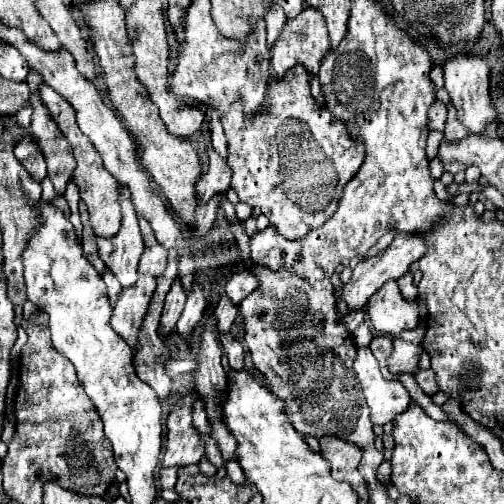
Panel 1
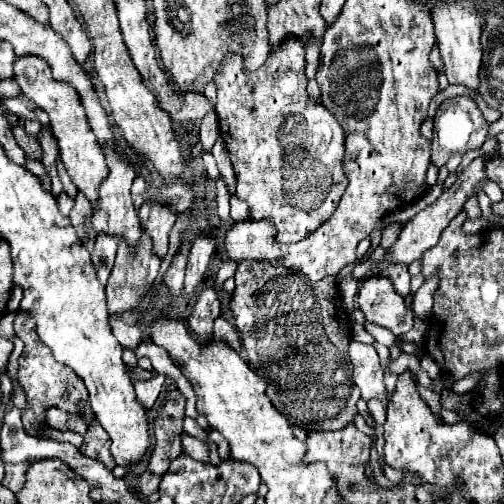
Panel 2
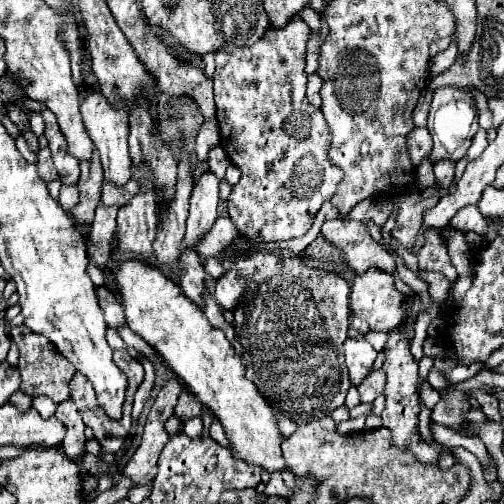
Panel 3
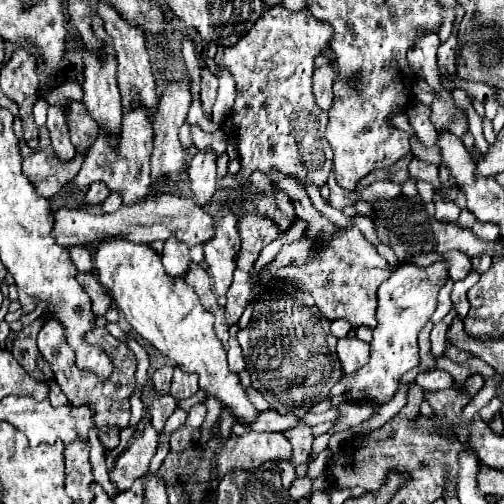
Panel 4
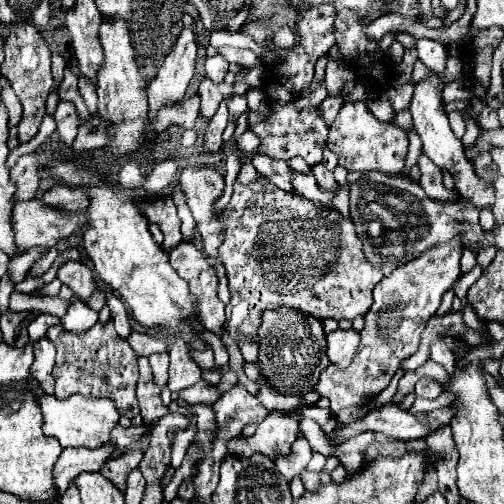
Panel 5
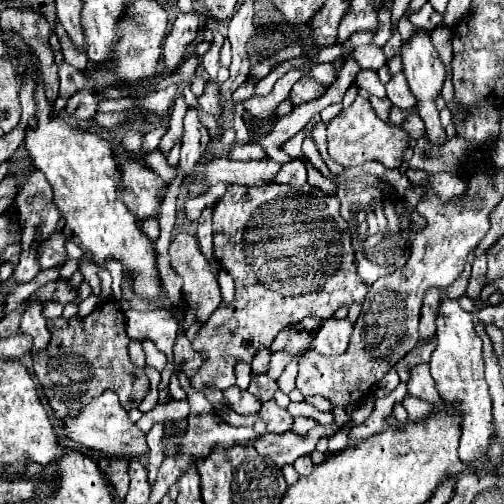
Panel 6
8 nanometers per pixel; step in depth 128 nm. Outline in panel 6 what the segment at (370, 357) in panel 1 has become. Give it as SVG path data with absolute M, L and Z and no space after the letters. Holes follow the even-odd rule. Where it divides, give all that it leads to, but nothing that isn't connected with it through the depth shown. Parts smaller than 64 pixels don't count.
M324 320L314 338L314 346L324 356L340 356L346 352L352 336L352 324L346 320Z

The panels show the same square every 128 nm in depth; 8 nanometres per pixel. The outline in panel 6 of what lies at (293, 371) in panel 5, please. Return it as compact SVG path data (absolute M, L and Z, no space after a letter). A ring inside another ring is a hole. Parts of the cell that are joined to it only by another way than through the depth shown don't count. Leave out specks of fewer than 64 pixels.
M292 324L292 326L286 326L286 330L292 332L292 336L290 336L290 344L284 348L284 352L292 354L292 356L300 356L302 352L314 348L314 338L306 328L296 328L296 324Z

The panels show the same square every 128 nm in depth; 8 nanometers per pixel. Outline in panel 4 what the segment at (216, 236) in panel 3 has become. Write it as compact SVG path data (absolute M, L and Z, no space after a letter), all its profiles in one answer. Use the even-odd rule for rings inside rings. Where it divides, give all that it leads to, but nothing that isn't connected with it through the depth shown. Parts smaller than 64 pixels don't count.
M150 194L144 204L134 204L132 208L120 206L112 214L94 216L86 210L56 210L56 228L52 230L56 236L56 242L60 246L86 246L94 242L102 242L106 238L128 238L136 244L150 244L154 240L168 240L170 236L176 236L176 240L184 242L188 248L206 244L214 238L214 220L204 208L192 208L188 204L186 196L172 196L172 194Z

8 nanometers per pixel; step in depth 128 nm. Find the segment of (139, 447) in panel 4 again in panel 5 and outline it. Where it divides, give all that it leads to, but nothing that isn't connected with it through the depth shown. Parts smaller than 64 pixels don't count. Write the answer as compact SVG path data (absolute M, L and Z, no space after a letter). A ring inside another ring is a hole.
M142 448L124 450L122 454L110 458L108 464L104 464L104 468L100 470L100 474L102 474L104 478L108 478L120 492L124 492L124 488L126 488L126 478L128 478L128 474L130 474L134 468L138 468L142 456L144 456L144 450L142 450Z

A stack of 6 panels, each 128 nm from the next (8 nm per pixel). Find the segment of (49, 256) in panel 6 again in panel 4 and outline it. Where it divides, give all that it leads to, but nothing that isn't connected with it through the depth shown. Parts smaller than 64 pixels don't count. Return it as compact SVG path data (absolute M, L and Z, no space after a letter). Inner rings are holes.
M80 272L80 284L84 284L84 290L90 294L92 298L92 310L96 312L96 316L104 316L110 308L112 308L112 298L108 296L108 292L100 286L100 282L94 282L94 274L82 274Z

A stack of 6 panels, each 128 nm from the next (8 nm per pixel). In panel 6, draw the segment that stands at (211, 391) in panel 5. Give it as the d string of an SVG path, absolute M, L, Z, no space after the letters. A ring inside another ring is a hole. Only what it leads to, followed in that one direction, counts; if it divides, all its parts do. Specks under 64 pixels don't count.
M276 183L261 187L230 184L220 201L213 208L213 244L216 260L222 270L226 270L236 284L236 298L230 304L222 304L208 326L200 330L192 346L198 352L208 354L208 362L190 378L192 388L204 390L206 386L230 388L236 382L234 364L252 362L254 354L262 348L270 348L278 332L288 324L296 324L306 316L320 316L324 320L332 318L340 306L350 306L354 302L362 304L368 292L366 282L356 274L354 248L340 216L340 200L328 196L321 189L304 190L306 194L282 194L273 198Z

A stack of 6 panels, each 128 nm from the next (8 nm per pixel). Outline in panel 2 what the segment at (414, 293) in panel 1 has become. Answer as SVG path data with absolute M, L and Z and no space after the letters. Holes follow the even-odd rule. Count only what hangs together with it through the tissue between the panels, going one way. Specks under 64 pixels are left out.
M392 266L392 268L384 268L384 274L392 280L396 292L400 296L410 296L410 274L408 274L408 268L406 266Z

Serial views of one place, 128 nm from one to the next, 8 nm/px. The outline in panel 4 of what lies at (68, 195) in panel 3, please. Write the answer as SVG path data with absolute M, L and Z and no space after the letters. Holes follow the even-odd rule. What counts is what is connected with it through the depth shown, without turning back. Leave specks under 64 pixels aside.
M136 108L136 112L128 112L124 116L124 128L120 132L120 148L108 148L108 140L104 140L104 132L98 134L98 140L90 148L80 172L76 174L72 188L86 190L92 182L104 182L110 190L122 196L124 204L138 204L146 200L150 194L150 154L152 154L152 140L154 132L148 124L148 116Z

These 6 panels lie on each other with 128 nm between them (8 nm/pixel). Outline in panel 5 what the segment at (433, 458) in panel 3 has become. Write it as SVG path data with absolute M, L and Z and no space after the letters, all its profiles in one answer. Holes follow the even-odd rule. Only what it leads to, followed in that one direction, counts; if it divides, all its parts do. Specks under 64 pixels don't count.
M460 240L452 244L440 244L432 252L424 252L416 260L396 268L390 276L384 276L374 288L374 304L364 316L364 330L360 332L360 352L348 368L328 366L320 374L316 392L330 400L330 410L336 414L342 408L354 404L366 404L378 396L392 380L402 360L412 356L418 350L420 334L426 328L428 320L436 314L442 296L450 286L460 278Z

